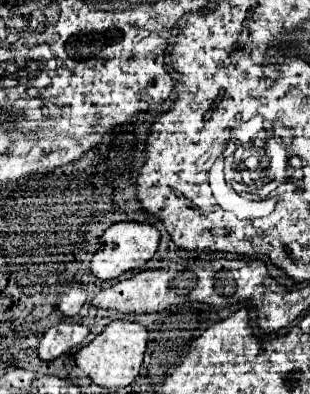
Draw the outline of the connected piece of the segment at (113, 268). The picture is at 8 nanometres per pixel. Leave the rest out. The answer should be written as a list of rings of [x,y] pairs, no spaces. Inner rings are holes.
[[[118,222],[112,224],[102,236],[100,236],[100,248],[92,256],[90,262],[90,272],[98,280],[114,280],[120,274],[128,270],[140,270],[158,250],[158,240],[160,234],[152,224],[138,224],[138,222]]]

